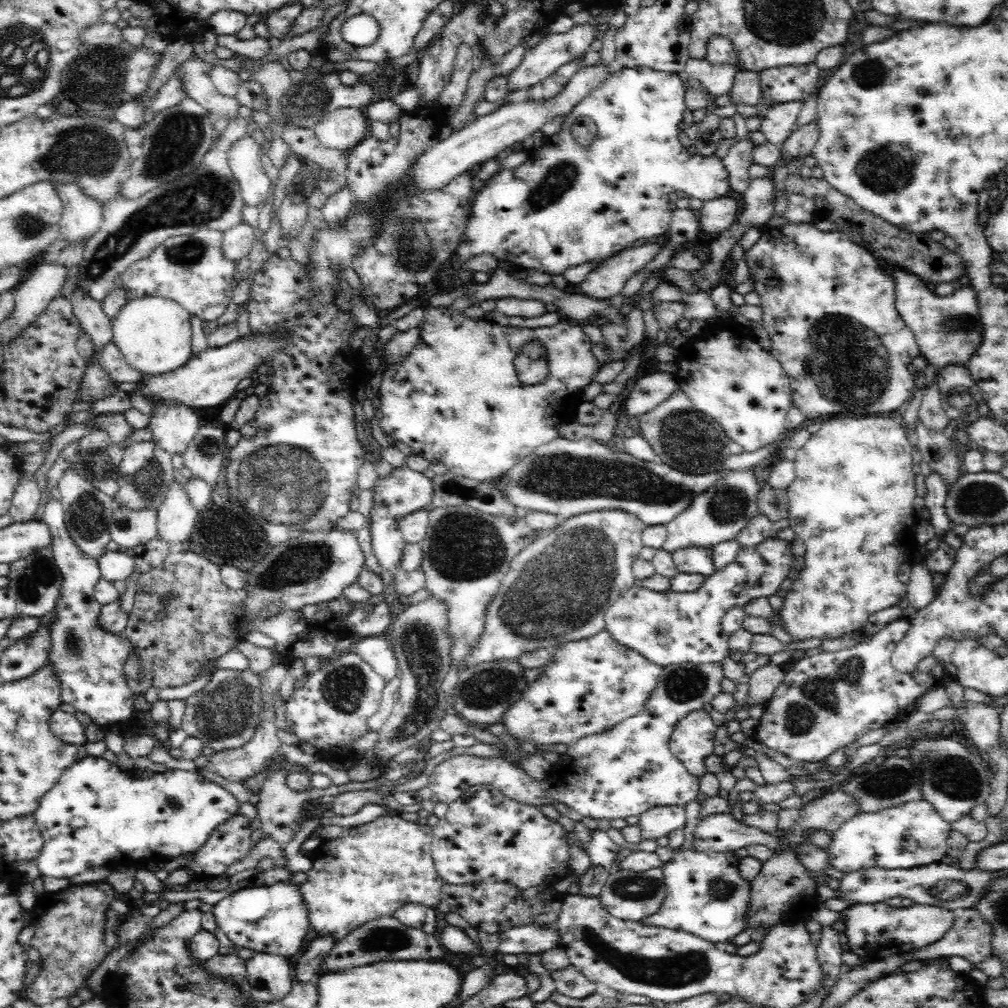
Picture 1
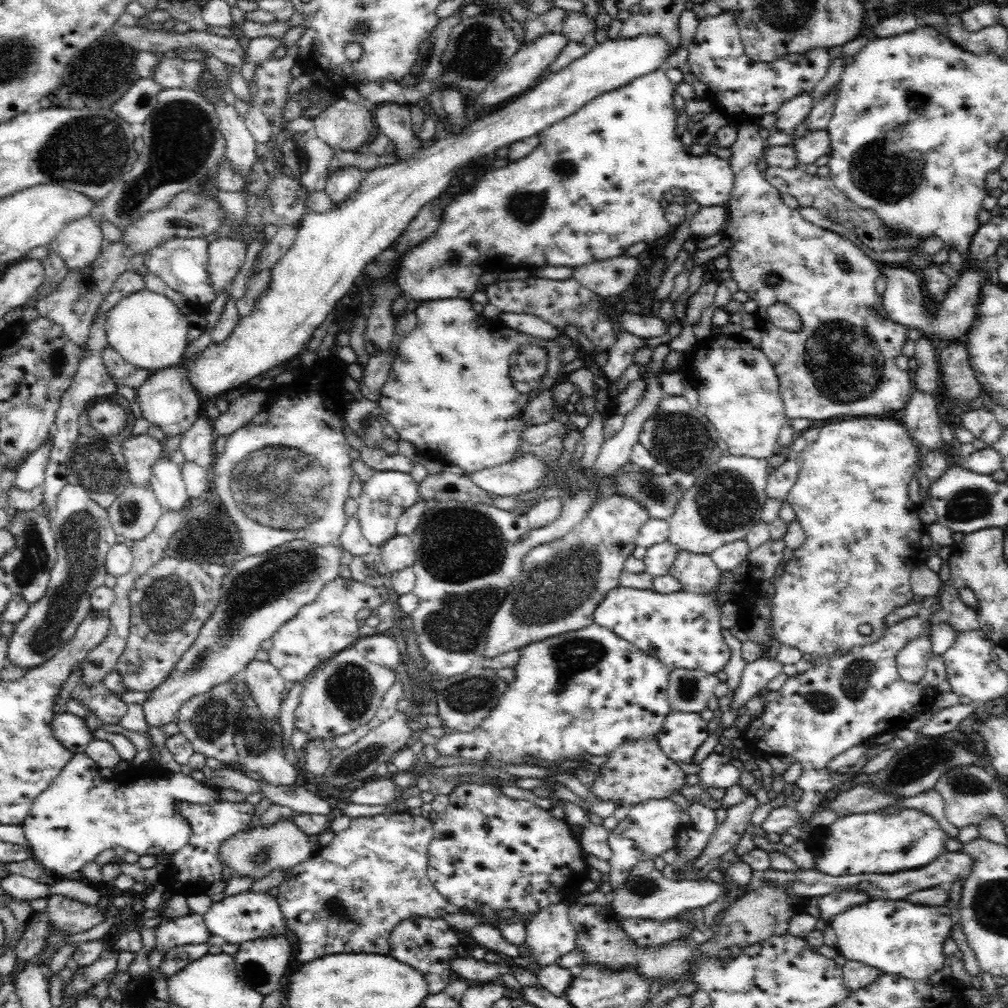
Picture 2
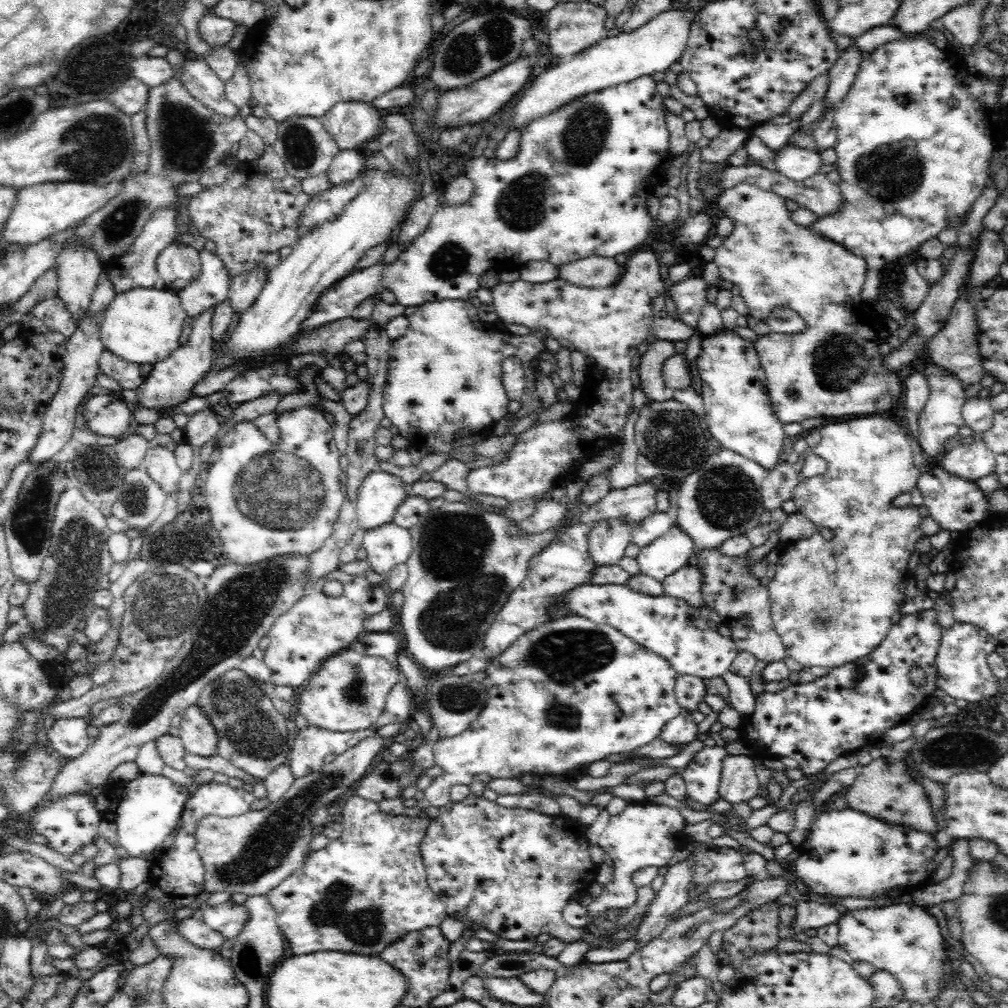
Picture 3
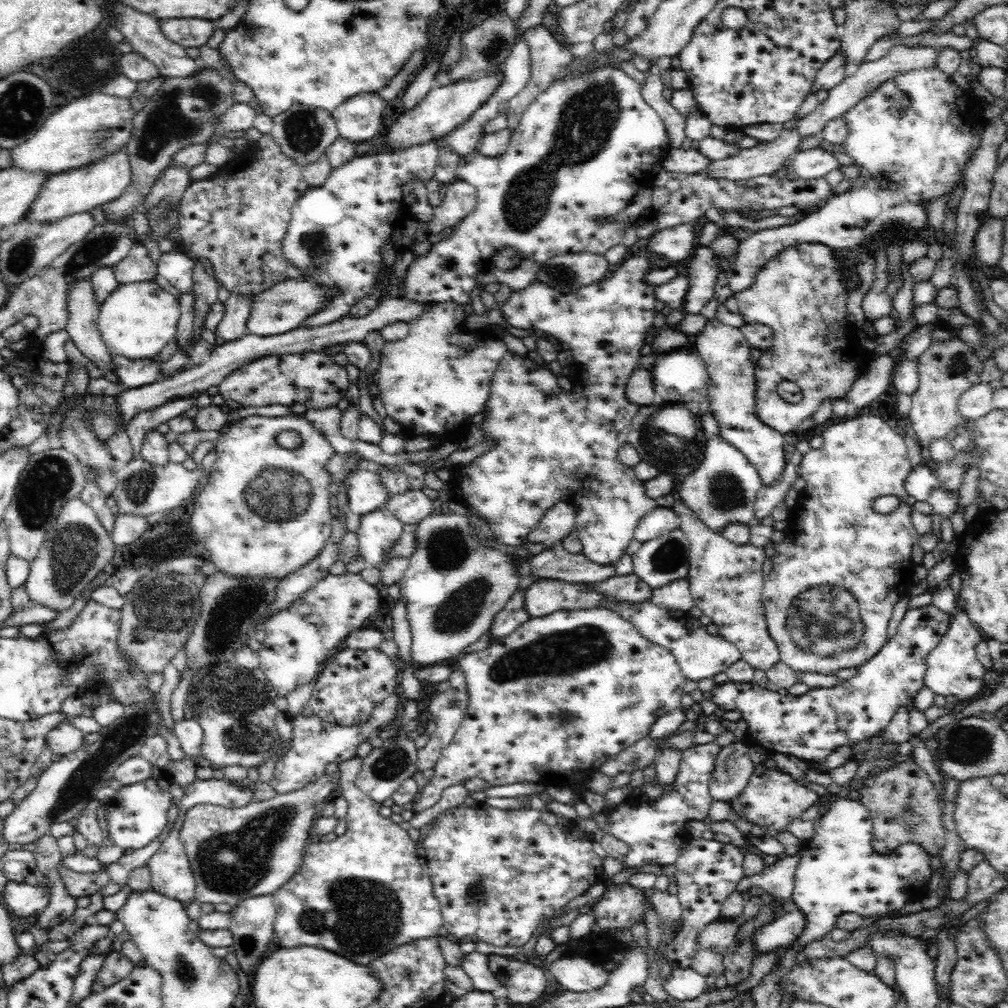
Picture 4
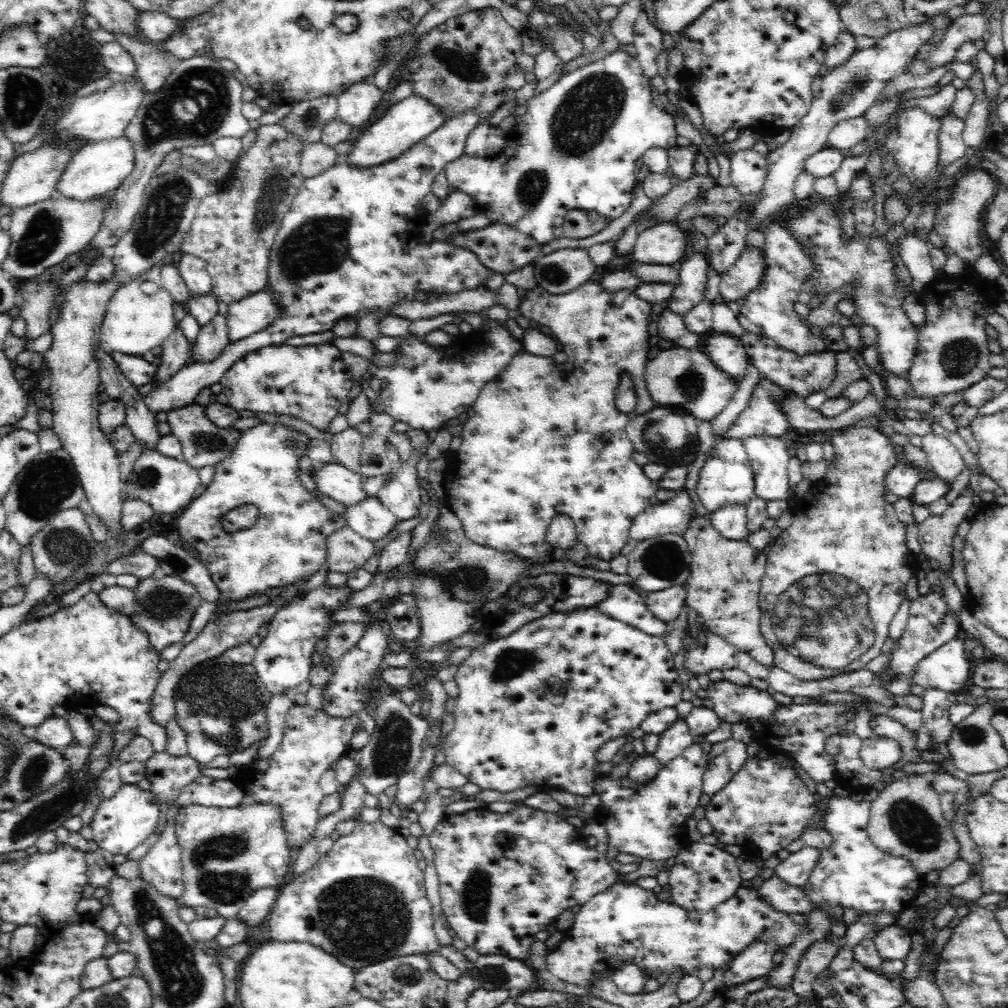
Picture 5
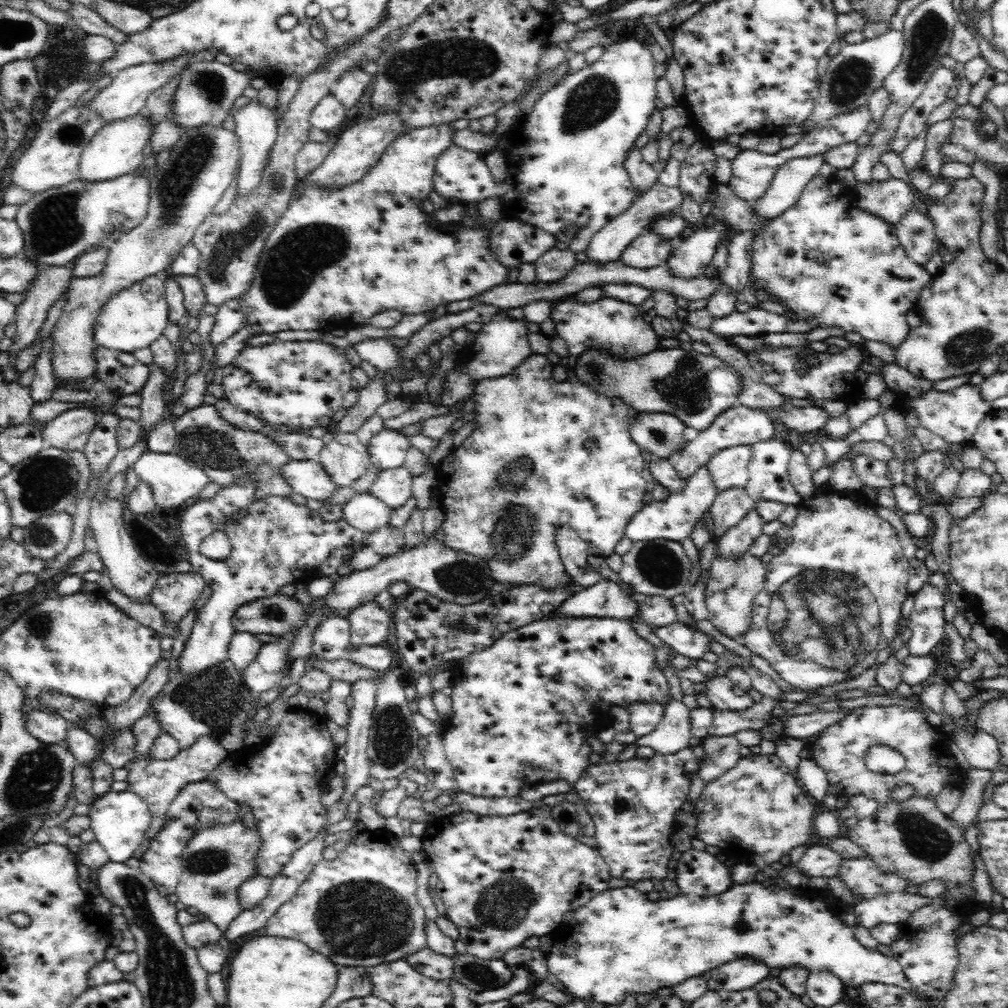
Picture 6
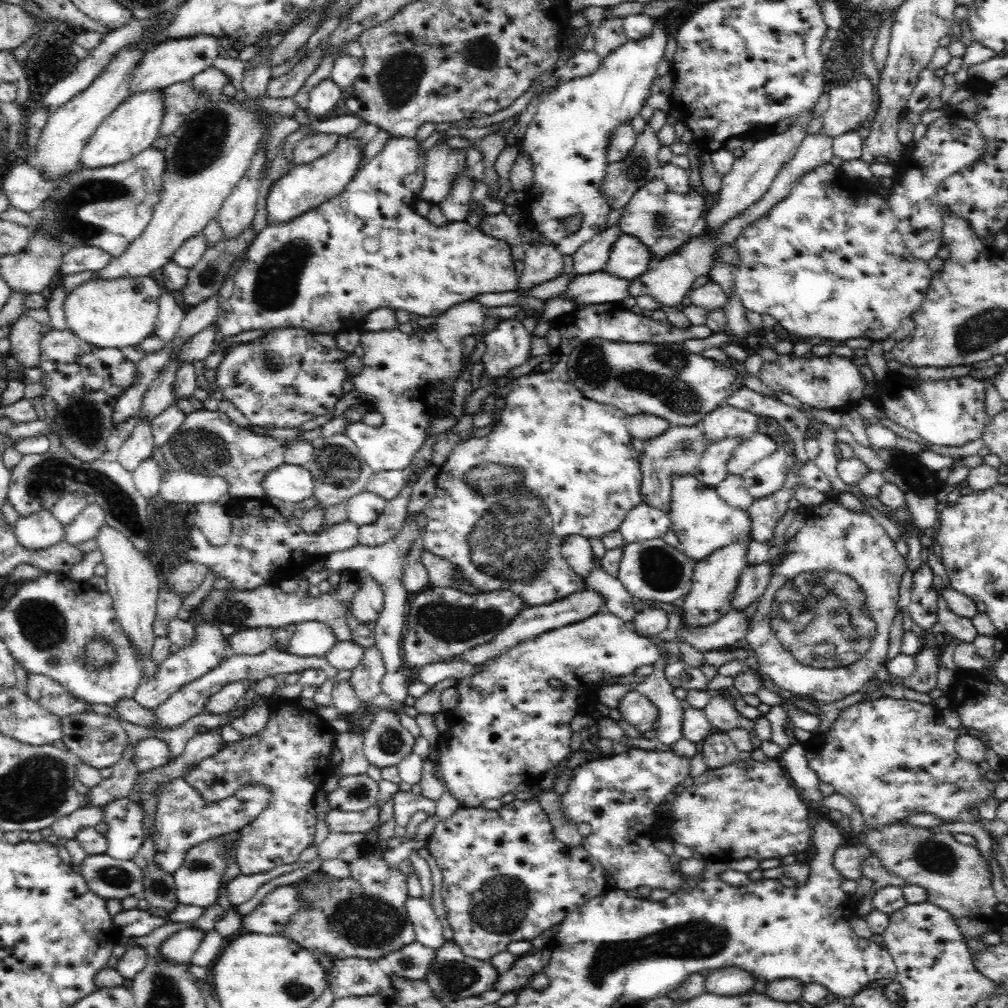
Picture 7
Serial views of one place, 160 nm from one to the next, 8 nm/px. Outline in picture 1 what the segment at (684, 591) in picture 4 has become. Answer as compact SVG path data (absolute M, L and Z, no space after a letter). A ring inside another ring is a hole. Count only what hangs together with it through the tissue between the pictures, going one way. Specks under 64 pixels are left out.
M690 547L671 553L676 570L687 575L698 575L707 579L716 572L711 549Z

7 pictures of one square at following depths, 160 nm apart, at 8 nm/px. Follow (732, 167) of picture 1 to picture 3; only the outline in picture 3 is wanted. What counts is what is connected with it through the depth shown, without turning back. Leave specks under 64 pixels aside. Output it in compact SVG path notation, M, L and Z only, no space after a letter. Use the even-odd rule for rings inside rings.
M740 183L726 189L713 207L714 213L736 221L736 230L715 249L713 261L720 270L720 280L740 287L740 297L746 305L747 318L764 320L779 309L790 309L803 322L801 330L770 333L758 338L755 350L764 371L764 385L770 397L770 408L784 424L802 422L808 418L828 416L866 416L901 406L904 372L890 373L882 365L879 346L890 334L884 329L884 317L876 312L874 303L862 300L861 291L867 272L866 261L842 246L794 224L782 197L758 189L756 185ZM794 388L798 398L790 399L786 390Z

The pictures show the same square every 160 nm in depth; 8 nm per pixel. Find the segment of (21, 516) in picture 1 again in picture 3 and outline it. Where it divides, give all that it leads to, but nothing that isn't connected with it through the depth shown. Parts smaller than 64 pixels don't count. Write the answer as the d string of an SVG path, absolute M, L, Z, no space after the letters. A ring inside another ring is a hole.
M102 270L96 289L94 290L90 308L87 317L80 323L76 330L72 333L65 345L63 353L63 372L56 394L50 400L46 412L43 416L42 432L38 437L34 448L29 454L30 460L34 462L34 466L38 462L44 462L48 458L52 458L54 454L60 452L66 442L72 436L74 423L76 420L76 410L82 400L88 394L88 391L97 384L96 376L99 374L99 359L102 352L105 351L99 338L99 326L102 322L104 310L108 306L108 302L114 298L116 291L110 279L108 279L108 270Z

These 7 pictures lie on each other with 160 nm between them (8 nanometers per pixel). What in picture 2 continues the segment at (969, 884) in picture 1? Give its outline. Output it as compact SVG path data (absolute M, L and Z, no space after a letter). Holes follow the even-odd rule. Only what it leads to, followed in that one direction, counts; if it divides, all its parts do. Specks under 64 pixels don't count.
M842 891L817 897L818 905L814 912L818 912L816 920L823 920L828 925L837 914L842 914L849 908L868 901L868 895L860 891Z

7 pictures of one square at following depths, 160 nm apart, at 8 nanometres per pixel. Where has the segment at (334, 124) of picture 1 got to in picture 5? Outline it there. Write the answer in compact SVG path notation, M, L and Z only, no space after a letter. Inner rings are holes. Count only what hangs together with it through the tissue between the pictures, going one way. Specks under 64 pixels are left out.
M362 80L362 82L354 82L354 84L348 84L346 90L342 90L337 95L337 116L342 120L345 120L350 126L363 126L362 122L366 120L380 98L382 98L383 91L374 85L372 80Z

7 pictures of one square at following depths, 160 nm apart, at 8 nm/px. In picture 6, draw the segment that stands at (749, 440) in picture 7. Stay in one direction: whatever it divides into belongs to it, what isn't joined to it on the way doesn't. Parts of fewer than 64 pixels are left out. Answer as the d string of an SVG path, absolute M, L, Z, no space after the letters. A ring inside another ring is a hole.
M740 444L719 450L707 462L717 493L733 487L745 488L751 456L751 445Z

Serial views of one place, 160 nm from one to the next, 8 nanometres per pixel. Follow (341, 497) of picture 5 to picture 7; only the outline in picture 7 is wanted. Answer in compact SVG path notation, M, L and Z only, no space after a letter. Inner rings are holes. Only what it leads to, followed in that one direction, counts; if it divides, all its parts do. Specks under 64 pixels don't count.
M284 462L269 470L262 481L262 501L266 503L302 502L313 496L312 473L298 465Z

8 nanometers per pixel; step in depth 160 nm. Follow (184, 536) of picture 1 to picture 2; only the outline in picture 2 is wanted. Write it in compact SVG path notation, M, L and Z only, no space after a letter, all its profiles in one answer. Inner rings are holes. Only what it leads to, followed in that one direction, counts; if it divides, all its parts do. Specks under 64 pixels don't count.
M160 454L152 464L149 486L162 505L163 512L174 512L184 508L182 504L186 504L189 498L180 466L164 454Z

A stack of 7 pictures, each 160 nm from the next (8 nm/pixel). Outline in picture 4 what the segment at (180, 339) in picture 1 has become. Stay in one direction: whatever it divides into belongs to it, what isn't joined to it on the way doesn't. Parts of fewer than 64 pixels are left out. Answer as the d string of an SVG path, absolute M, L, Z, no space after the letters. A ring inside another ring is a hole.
M154 279L130 282L119 284L118 288L100 303L97 329L110 355L121 355L130 360L156 359L158 353L175 338L179 316L179 302L172 294L162 290Z

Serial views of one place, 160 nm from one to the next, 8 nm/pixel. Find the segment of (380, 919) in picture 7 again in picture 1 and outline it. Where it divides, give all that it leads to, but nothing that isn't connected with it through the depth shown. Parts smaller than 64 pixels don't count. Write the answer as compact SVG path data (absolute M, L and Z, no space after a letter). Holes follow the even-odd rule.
M400 814L384 815L368 824L345 828L340 838L325 841L311 851L308 857L312 867L304 872L306 880L298 886L310 921L309 937L322 938L330 935L335 945L359 926L382 917L393 916L401 906L416 903L436 910L443 900L442 887L445 884L434 868L432 841L433 828L429 825L420 826L418 822L408 822Z

